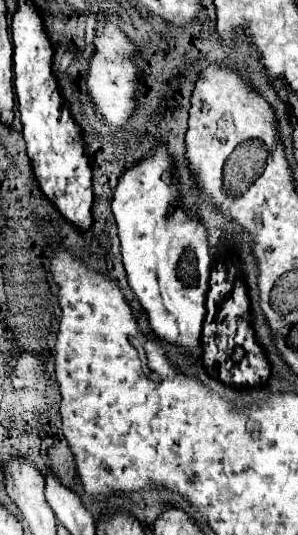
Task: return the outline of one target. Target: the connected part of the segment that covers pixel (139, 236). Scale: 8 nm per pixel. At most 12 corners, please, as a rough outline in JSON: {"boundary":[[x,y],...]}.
{"boundary":[[156,143],[112,195],[128,283],[154,333],[200,357],[206,225]]}

